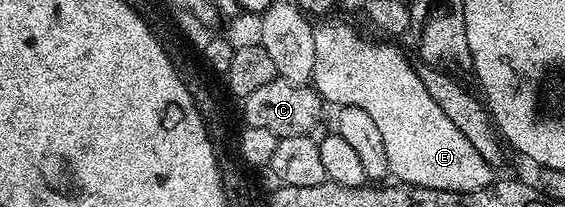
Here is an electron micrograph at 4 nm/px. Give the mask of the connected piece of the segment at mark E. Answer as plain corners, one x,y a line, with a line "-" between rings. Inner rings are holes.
326,23
317,28
316,65
312,86
327,104
338,107
359,107
378,123
380,137
384,137
386,167
395,175
395,180
411,183
428,189
449,191
475,191
484,189
496,178
495,168
486,163
484,157
472,147
468,137
456,129
444,110
429,98
424,84
415,71
415,64
409,63
394,47
376,47
361,39
346,23

